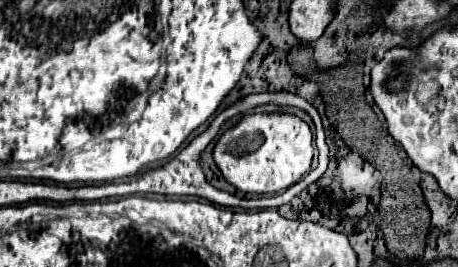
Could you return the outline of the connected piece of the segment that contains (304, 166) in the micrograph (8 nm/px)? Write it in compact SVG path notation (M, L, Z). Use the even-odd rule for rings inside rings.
M264 113L246 115L236 127L226 131L218 139L214 147L214 161L224 173L224 177L244 193L258 193L258 195L280 193L292 187L294 183L298 183L310 171L310 165L312 165L312 143L310 141L312 141L310 127L294 115L264 115Z

